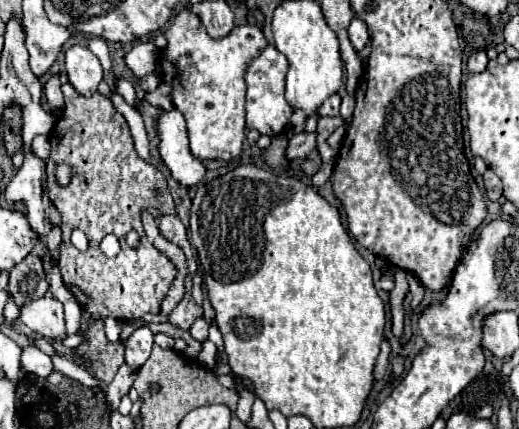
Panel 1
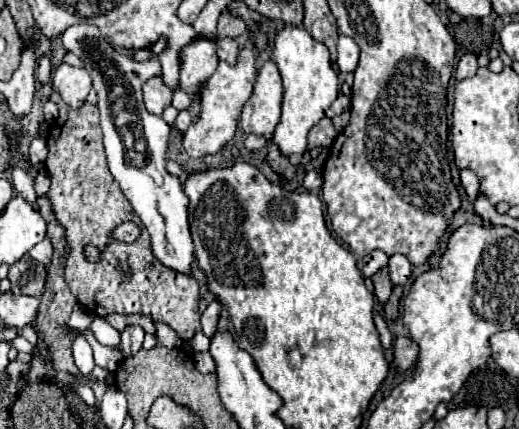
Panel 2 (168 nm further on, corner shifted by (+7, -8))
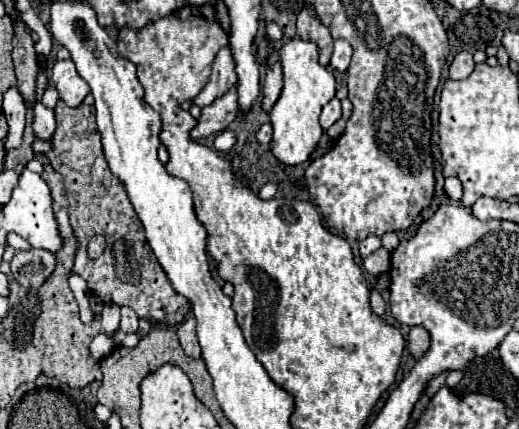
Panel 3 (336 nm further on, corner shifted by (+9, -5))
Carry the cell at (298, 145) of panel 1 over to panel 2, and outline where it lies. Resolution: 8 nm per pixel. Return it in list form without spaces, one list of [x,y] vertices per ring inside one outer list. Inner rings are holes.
[[[323,118],[311,132],[309,132],[309,150],[317,146],[331,146],[337,138],[337,130],[333,128],[331,118]]]

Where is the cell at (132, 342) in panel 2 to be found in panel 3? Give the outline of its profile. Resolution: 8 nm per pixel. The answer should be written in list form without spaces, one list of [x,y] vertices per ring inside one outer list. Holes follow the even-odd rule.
[[[121,307],[121,331],[123,333],[135,333],[139,329],[139,317],[129,307]]]

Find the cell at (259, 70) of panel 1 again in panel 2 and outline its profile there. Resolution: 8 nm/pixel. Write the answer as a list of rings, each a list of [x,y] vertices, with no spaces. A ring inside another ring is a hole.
[[[267,60],[261,72],[257,74],[253,94],[241,112],[241,128],[247,134],[253,132],[253,134],[261,134],[267,140],[271,140],[273,130],[279,122],[283,92],[277,64],[273,60]]]

